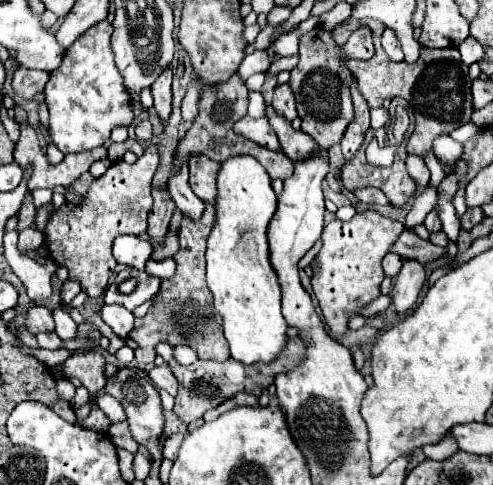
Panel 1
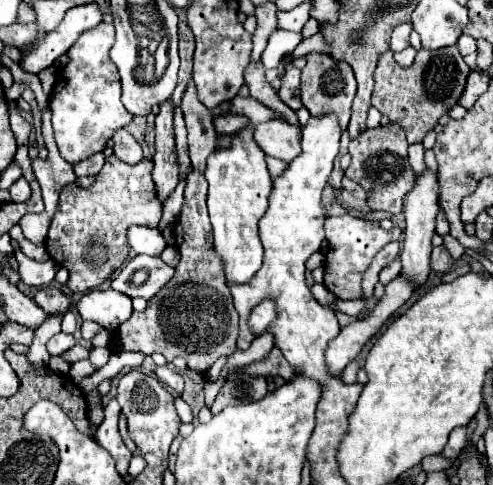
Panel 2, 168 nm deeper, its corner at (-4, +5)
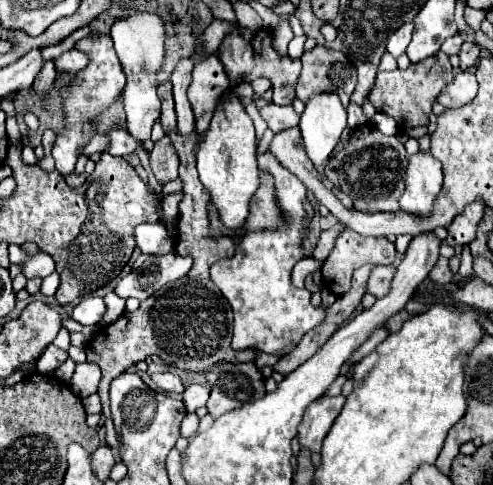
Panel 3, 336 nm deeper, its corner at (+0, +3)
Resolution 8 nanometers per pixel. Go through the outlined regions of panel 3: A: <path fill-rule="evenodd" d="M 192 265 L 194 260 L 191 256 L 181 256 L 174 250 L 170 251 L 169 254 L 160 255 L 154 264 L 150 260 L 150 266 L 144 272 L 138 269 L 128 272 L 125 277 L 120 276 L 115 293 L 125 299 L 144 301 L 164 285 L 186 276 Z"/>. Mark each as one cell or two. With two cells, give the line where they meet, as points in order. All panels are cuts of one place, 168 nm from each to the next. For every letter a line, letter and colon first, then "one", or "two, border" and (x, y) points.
A: one

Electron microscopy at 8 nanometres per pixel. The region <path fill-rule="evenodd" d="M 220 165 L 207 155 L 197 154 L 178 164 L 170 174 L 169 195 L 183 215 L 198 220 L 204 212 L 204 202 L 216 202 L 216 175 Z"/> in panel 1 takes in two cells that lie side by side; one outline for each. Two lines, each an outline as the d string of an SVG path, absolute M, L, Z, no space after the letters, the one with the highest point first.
M192 155L188 159L189 185L202 202L216 202L216 175L221 163L217 163L207 155Z
M188 162L178 164L167 181L169 195L183 215L187 215L194 220L200 219L204 212L204 202L194 194L189 185L189 165Z

